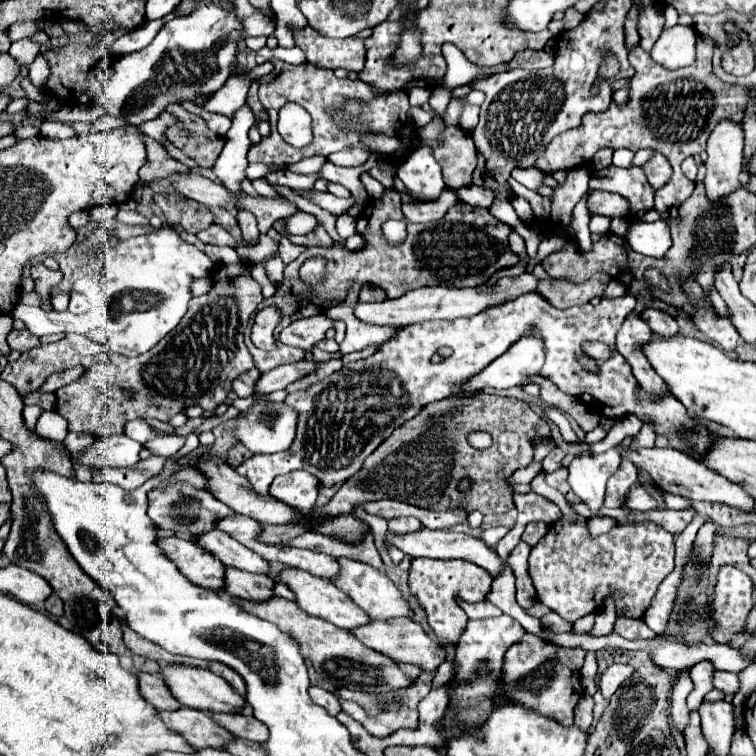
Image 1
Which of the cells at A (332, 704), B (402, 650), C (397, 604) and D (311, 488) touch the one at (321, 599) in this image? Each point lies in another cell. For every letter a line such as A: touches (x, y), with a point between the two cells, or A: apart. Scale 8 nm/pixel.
A: apart
B: touches (360, 625)
C: touches (350, 598)
D: apart

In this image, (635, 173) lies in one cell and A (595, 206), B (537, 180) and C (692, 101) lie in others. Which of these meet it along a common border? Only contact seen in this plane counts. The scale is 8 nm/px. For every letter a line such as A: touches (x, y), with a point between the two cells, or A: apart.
A: touches (615, 193)
B: apart
C: touches (654, 198)

